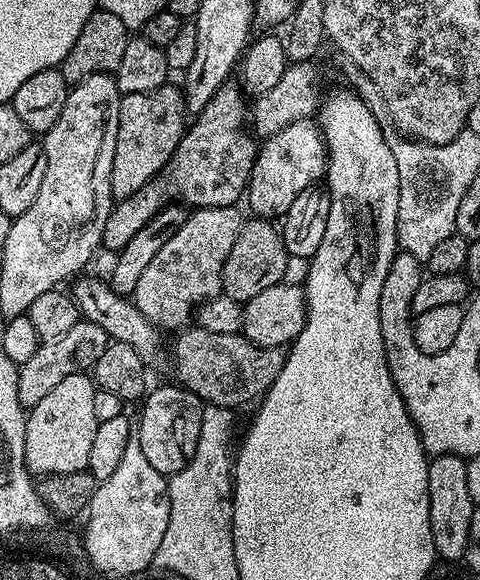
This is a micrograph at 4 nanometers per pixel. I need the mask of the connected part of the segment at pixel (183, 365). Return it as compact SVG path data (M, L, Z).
M186 327L175 337L178 338L174 341L174 373L179 377L175 378L207 405L234 409L248 404L253 397L261 398L286 362L286 353L281 348L254 345L241 333L220 335L201 327Z

